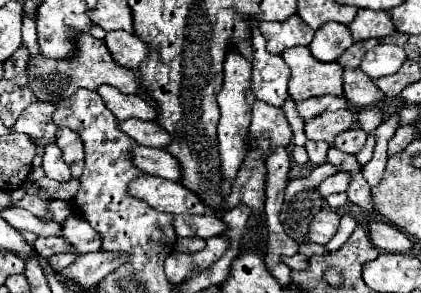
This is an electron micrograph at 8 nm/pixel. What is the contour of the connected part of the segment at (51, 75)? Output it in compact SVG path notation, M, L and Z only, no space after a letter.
M80 33L76 35L76 49L74 55L68 59L46 59L42 55L30 57L28 61L28 85L38 101L44 103L60 103L62 99L74 95L78 87L96 91L100 85L112 85L122 93L136 93L138 91L138 81L132 69L124 69L118 63L110 59L106 43L100 39L94 39L90 33Z

